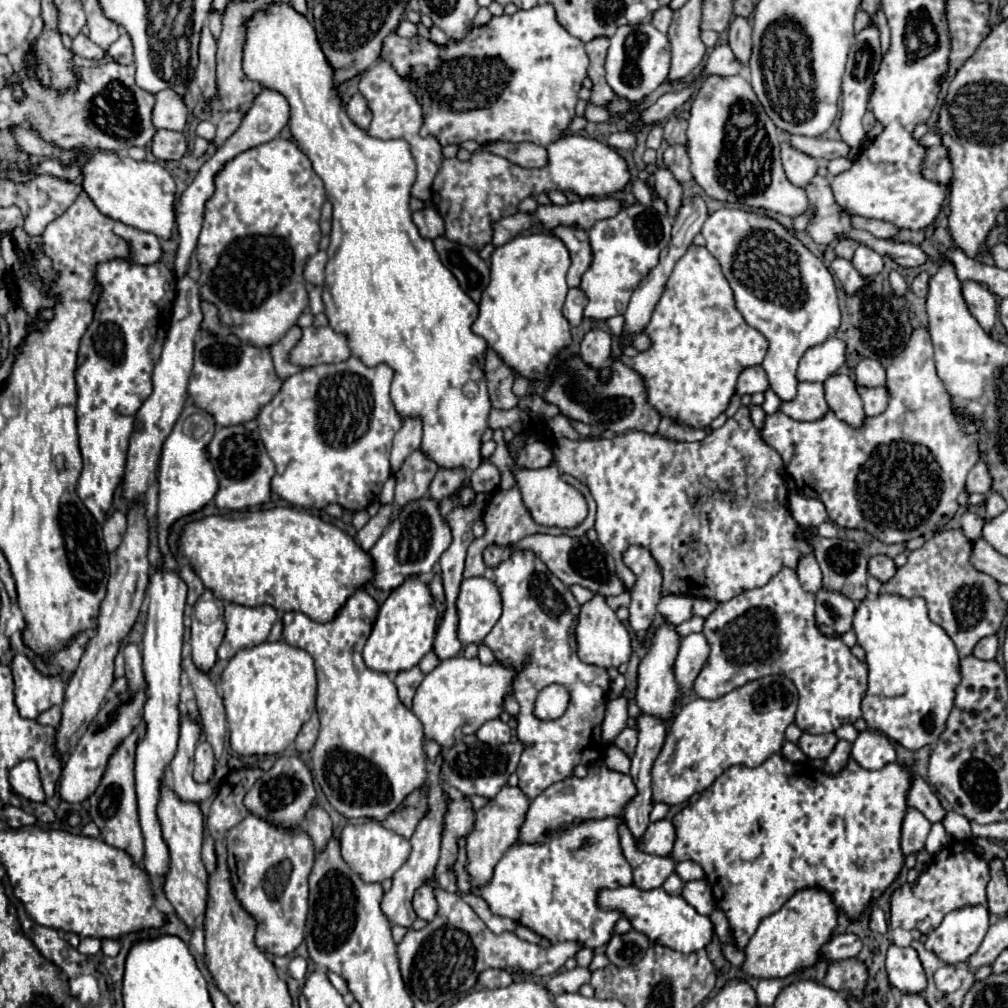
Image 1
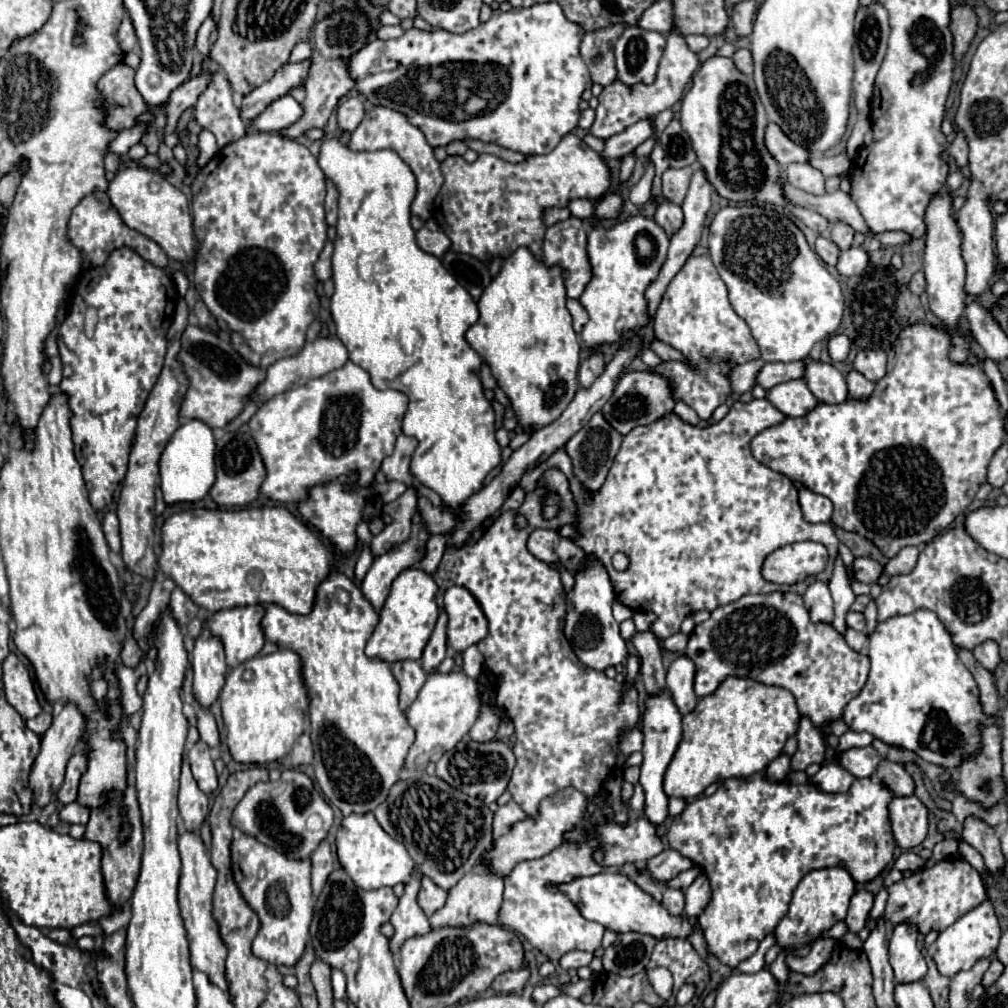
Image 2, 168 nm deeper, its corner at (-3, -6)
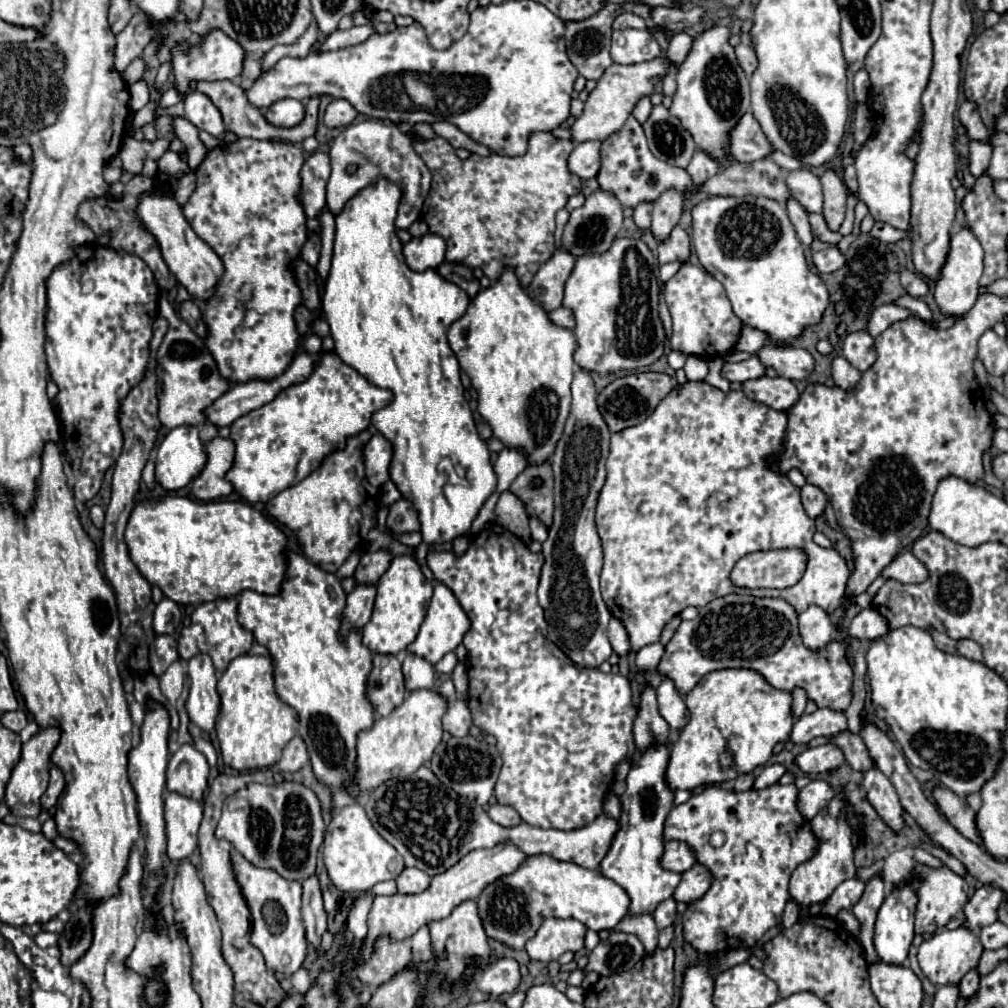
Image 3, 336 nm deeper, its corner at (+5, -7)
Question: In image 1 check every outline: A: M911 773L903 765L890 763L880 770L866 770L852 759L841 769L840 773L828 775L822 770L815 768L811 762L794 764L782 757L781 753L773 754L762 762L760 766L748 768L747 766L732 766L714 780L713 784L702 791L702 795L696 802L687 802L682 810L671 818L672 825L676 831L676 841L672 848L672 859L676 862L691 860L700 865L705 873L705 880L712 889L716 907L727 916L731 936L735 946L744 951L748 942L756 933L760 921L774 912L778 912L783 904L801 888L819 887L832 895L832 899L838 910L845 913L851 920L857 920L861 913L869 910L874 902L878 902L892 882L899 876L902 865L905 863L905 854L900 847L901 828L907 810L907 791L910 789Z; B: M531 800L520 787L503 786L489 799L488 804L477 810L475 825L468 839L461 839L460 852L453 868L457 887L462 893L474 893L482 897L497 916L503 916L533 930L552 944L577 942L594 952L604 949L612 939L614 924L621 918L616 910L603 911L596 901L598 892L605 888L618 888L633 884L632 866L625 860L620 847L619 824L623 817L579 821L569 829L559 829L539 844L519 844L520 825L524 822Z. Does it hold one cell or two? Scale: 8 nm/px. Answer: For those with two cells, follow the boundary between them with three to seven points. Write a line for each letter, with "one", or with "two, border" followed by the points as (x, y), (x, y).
A: one
B: two, border (466, 840), (466, 872), (470, 882), (478, 887), (488, 882), (495, 864), (516, 843)

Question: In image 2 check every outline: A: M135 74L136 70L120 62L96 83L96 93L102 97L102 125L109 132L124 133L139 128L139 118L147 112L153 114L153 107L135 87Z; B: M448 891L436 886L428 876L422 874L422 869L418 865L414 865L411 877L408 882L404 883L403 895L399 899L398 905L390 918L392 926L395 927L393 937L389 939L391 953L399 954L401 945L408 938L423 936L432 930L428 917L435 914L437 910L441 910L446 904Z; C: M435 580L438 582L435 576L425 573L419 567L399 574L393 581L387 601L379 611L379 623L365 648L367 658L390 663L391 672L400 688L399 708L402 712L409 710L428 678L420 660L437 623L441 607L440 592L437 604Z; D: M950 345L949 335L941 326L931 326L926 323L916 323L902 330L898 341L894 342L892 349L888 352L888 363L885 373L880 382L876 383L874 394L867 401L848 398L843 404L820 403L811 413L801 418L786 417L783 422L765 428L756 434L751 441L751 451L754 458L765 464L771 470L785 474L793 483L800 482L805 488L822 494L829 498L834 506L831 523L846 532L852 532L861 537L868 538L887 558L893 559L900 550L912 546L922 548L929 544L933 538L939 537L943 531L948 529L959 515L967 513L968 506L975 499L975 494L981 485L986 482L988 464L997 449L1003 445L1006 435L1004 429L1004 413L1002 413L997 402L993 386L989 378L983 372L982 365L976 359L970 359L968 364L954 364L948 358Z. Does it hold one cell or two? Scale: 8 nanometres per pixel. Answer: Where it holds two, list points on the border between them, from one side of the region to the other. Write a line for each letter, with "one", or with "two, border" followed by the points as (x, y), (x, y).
A: one
B: two, border (423, 874), (416, 899), (420, 909), (428, 916)
C: two, border (419, 661), (417, 659), (407, 659), (390, 663)
D: one

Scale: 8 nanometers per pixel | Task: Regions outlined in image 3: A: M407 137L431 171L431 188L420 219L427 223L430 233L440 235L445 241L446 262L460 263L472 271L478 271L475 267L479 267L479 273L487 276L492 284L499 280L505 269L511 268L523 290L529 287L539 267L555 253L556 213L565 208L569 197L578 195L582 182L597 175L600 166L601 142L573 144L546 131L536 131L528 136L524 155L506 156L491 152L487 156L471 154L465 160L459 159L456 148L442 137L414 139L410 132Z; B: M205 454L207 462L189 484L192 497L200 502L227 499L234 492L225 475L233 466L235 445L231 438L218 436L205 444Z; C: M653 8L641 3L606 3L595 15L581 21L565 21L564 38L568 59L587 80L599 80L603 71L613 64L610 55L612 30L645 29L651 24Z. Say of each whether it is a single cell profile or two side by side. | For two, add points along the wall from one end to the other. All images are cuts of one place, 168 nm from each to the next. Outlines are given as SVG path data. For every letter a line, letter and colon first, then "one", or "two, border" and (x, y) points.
A: two, border (575, 144), (567, 156), (566, 167), (582, 181)
B: one
C: two, border (649, 24), (641, 16), (626, 11), (621, 12), (612, 21), (612, 29)

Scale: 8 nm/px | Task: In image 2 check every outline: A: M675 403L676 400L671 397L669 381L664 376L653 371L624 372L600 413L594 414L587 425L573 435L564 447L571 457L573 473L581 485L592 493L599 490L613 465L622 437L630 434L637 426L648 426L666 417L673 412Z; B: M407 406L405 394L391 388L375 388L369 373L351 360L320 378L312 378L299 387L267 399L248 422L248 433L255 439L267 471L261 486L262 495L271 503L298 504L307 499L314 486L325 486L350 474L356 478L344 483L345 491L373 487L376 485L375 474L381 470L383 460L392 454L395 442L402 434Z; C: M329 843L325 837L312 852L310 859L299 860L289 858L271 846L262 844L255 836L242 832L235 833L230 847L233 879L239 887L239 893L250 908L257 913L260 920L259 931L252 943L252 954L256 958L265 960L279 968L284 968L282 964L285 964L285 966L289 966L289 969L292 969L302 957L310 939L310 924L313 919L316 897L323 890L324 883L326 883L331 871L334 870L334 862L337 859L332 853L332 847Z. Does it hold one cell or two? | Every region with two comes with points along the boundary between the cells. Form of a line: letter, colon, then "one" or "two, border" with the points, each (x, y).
A: two, border (600, 412), (602, 417), (621, 437)
B: one
C: two, border (310, 859), (311, 888), (316, 896)

